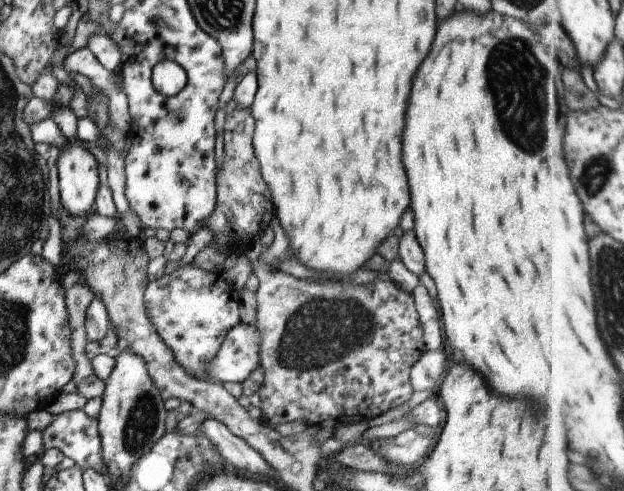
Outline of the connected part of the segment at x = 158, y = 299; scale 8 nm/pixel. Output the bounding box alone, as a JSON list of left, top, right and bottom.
[144,264,240,381]

